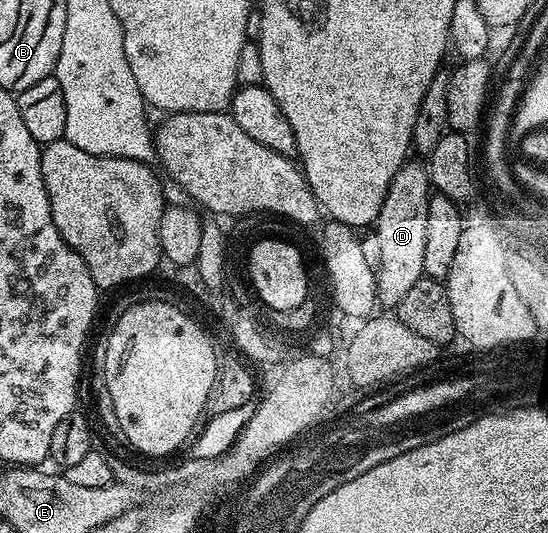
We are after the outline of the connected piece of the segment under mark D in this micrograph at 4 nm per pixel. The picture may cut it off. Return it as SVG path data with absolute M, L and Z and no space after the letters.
M414 158L404 160L389 182L385 202L373 225L373 235L381 249L381 262L375 269L375 294L384 309L395 310L405 298L409 288L424 277L425 266L425 221L427 202L433 195L431 173L428 165Z

